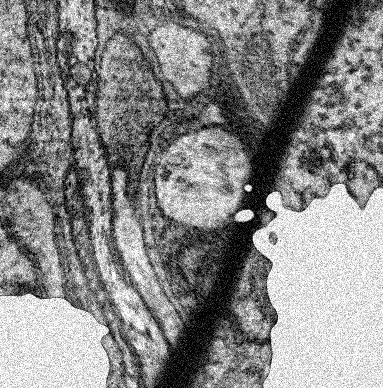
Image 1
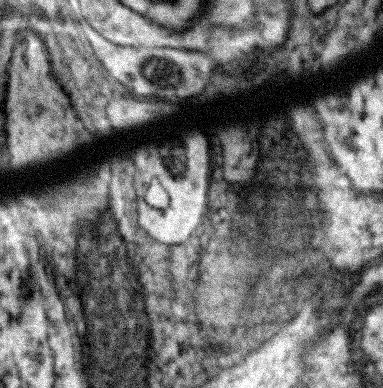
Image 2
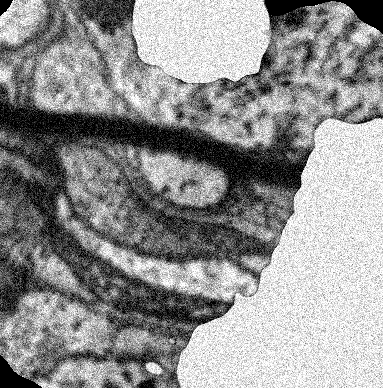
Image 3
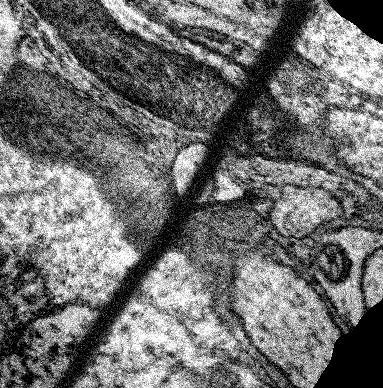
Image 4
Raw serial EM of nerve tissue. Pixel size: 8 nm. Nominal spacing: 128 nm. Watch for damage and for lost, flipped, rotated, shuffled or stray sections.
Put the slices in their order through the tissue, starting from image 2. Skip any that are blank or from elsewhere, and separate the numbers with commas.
2, 4, 3, 1

